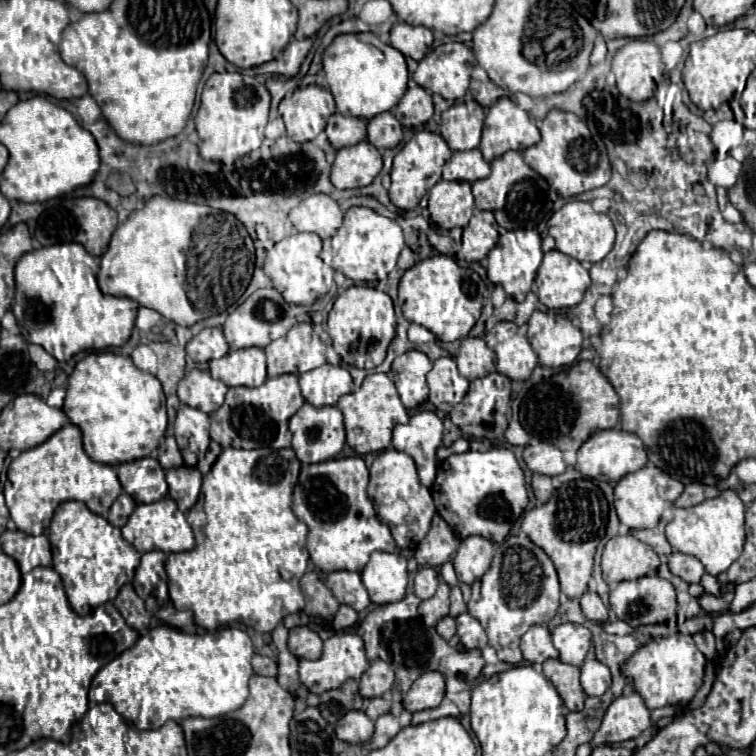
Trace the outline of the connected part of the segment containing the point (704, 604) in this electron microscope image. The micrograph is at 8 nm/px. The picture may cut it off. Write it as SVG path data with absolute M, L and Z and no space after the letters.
M729 584L727 591L724 594L720 594L720 596L700 594L700 596L698 596L698 604L700 604L700 608L702 608L704 612L708 612L708 614L718 614L718 612L722 612L722 610L730 604L734 597L734 590L735 585Z

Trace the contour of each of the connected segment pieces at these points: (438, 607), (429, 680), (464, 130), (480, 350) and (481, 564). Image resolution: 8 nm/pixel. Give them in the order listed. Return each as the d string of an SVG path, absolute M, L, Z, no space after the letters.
M442 582L432 598L420 602L418 612L426 626L436 626L436 622L440 618L448 616L448 608L450 608L450 586L446 582Z
M426 672L412 684L412 688L404 696L402 704L408 712L438 708L444 698L444 688L446 688L444 678L438 672Z
M468 100L454 104L442 112L440 134L448 142L452 152L472 150L480 144L480 132L484 126L484 110L478 102Z
M464 338L460 344L460 350L456 354L456 364L458 364L458 372L468 378L468 380L476 380L476 378L484 378L486 374L494 372L496 354L486 346L486 342L482 338Z
M468 536L452 560L456 576L464 584L472 584L484 576L494 556L494 544L482 536Z

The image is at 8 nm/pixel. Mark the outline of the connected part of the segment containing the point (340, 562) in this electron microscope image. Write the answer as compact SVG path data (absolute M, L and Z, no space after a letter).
M358 456L302 466L298 484L294 488L292 510L296 518L308 526L306 548L310 552L310 560L322 572L360 572L366 566L372 552L396 550L390 528L378 520L372 500L366 494L366 486L368 468L364 460Z

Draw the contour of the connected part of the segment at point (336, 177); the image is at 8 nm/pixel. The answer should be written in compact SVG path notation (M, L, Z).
M366 140L336 152L332 164L332 184L336 188L362 188L368 186L382 170L380 152Z

